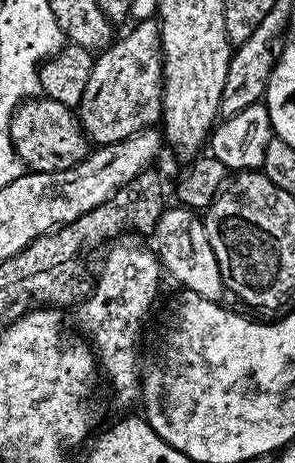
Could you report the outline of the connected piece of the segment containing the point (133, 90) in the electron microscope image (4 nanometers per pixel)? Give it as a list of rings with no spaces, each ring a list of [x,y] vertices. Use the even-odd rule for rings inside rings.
[[[136,20],[123,38],[112,40],[106,49],[95,57],[95,66],[85,85],[85,95],[77,107],[79,123],[84,133],[96,146],[112,145],[137,131],[150,129],[163,116],[163,44],[159,38],[158,20]]]

